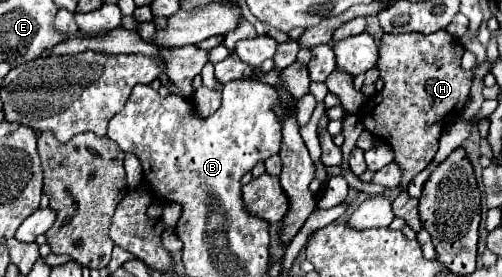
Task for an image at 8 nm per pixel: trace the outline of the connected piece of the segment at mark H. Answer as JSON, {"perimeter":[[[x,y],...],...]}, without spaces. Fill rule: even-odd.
{"perimeter":[[[445,30],[435,34],[385,34],[377,60],[385,86],[367,100],[367,118],[363,118],[363,110],[359,114],[365,130],[385,140],[395,152],[395,162],[403,168],[401,194],[393,200],[393,214],[403,218],[415,232],[423,226],[417,214],[417,200],[407,194],[407,184],[433,160],[445,126],[461,116],[469,98],[473,72],[461,68],[461,56],[461,42]]]}

